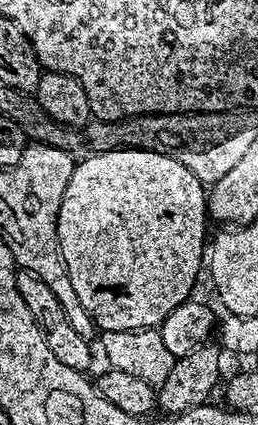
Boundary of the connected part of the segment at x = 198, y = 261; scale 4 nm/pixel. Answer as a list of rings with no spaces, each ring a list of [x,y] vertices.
[[[121,149],[120,151],[110,151],[109,153],[101,153],[100,155],[89,155],[80,158],[73,169],[73,177],[69,177],[69,186],[65,189],[65,197],[61,201],[61,209],[59,210],[59,252],[63,255],[63,264],[67,266],[69,273],[69,281],[73,281],[73,289],[77,293],[81,305],[85,305],[85,309],[90,313],[91,320],[95,322],[96,328],[100,332],[104,331],[145,331],[148,329],[158,328],[165,321],[165,317],[169,317],[169,313],[173,313],[173,309],[177,309],[177,305],[181,305],[185,300],[192,298],[195,282],[199,279],[199,266],[205,263],[205,244],[209,239],[209,231],[207,235],[207,223],[209,224],[209,216],[207,213],[207,191],[205,184],[197,177],[193,177],[193,173],[189,173],[189,169],[185,169],[185,165],[181,165],[181,161],[173,161],[173,157],[165,157],[161,153],[153,153],[152,151],[138,151],[137,149]]]

